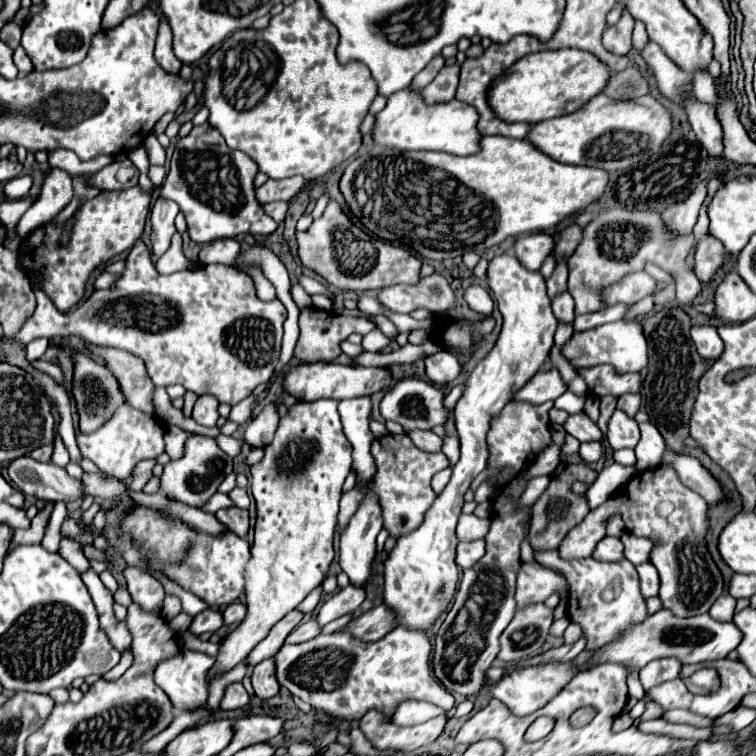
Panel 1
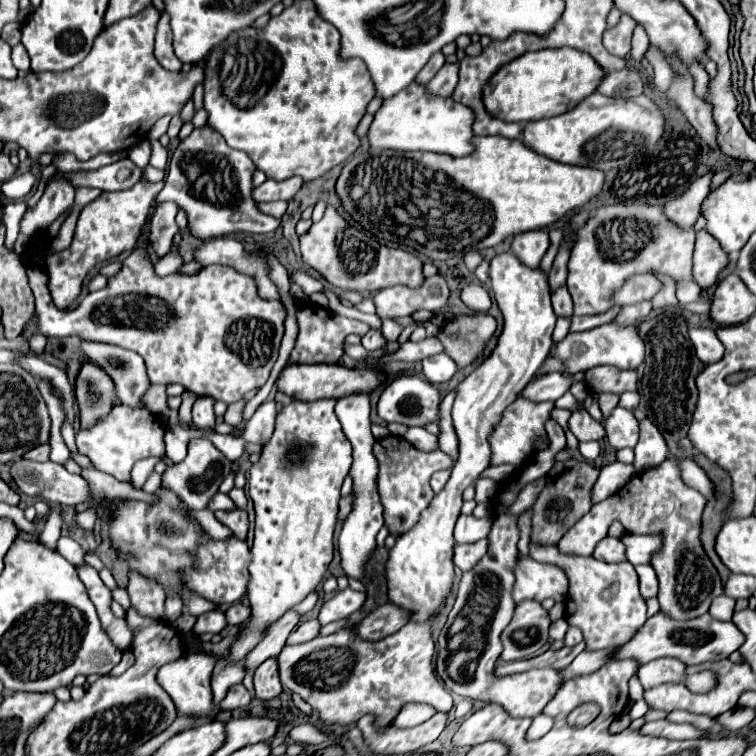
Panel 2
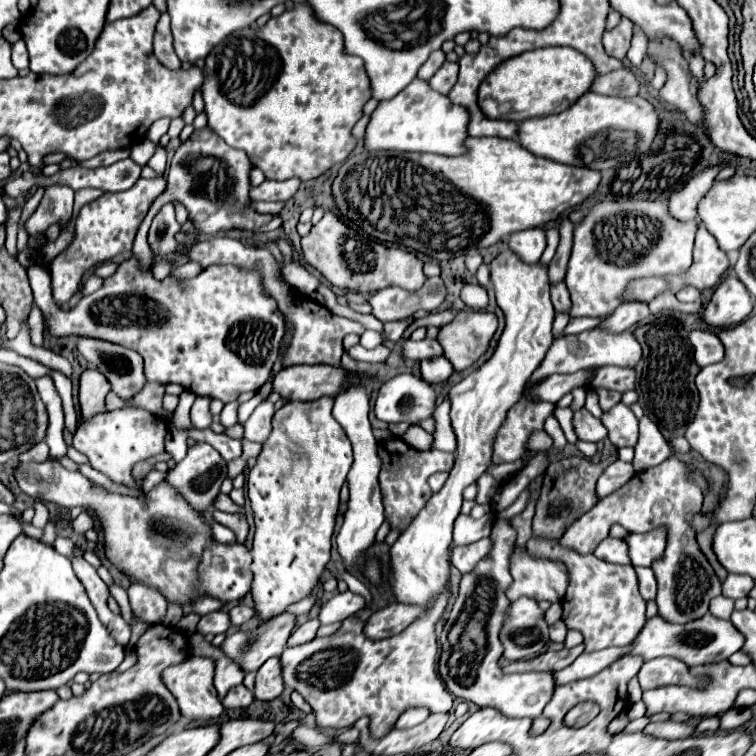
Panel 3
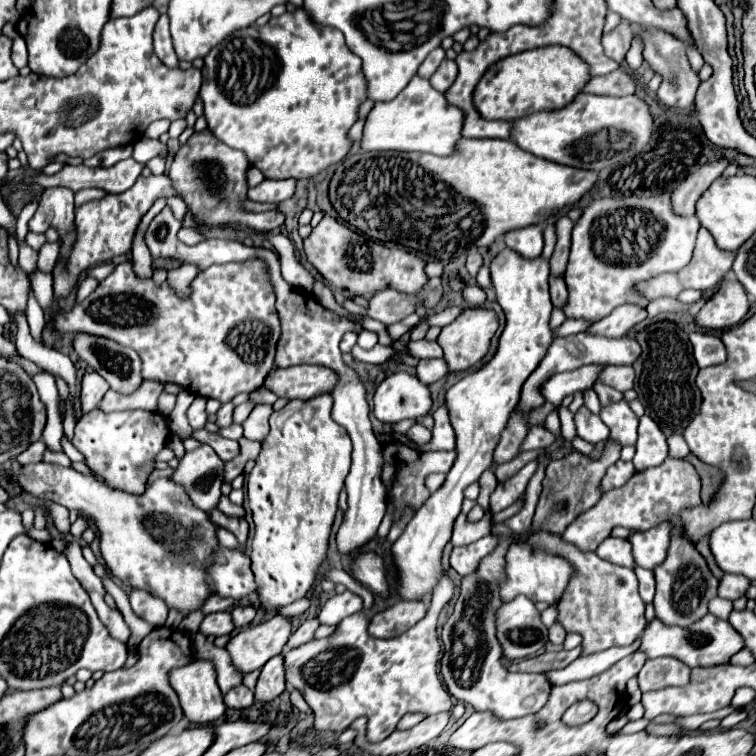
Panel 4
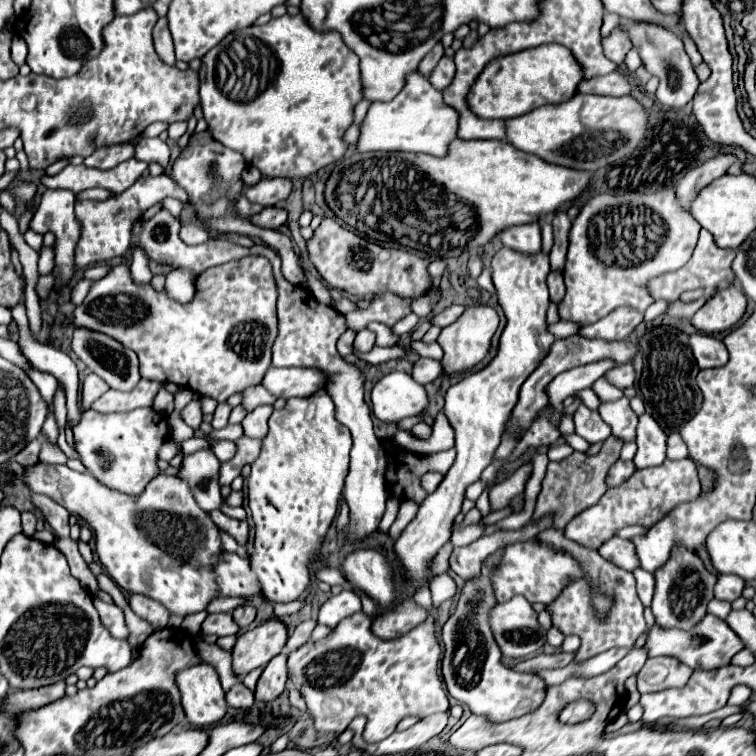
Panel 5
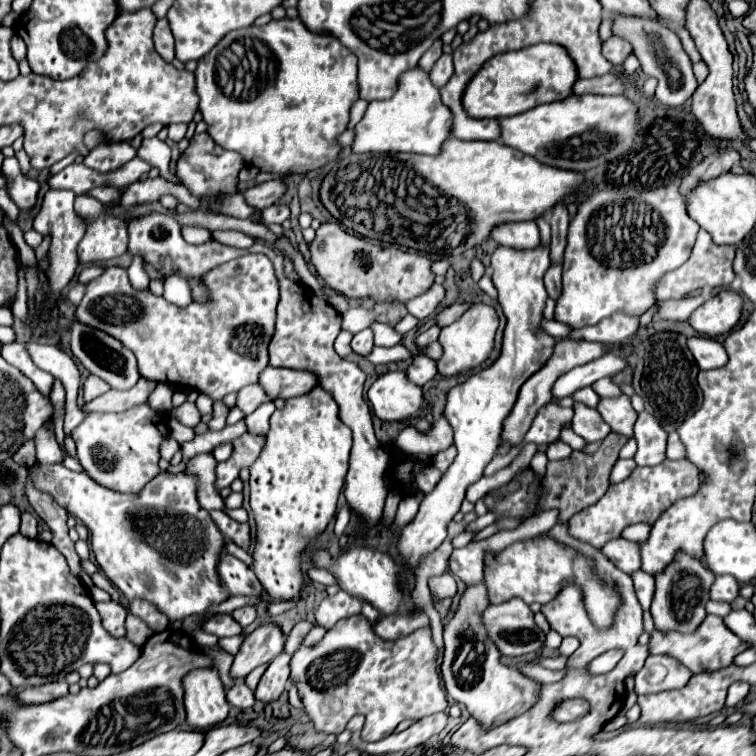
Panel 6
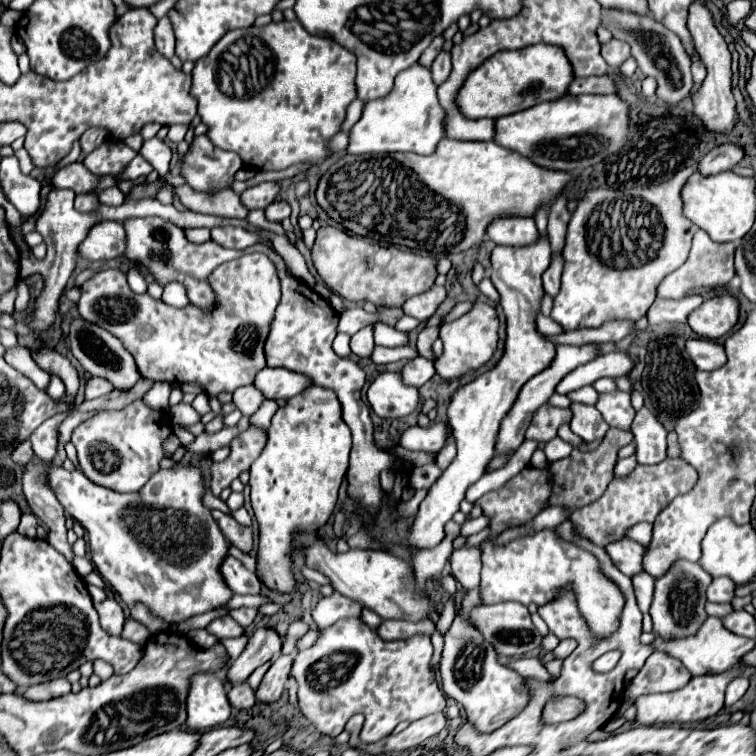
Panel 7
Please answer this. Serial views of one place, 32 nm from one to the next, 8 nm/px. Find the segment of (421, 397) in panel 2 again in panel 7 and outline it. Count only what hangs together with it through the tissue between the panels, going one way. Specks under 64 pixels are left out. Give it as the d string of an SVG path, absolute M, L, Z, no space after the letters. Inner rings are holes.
M382 372L368 388L368 402L380 418L402 418L420 404L420 394L402 382L400 372Z

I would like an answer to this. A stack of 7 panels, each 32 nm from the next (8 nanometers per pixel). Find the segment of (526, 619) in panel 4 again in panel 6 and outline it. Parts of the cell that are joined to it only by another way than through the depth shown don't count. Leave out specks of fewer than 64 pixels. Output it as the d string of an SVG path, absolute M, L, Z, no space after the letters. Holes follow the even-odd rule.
M522 600L492 604L482 612L488 638L502 656L526 656L542 648L544 634L532 618L532 610Z

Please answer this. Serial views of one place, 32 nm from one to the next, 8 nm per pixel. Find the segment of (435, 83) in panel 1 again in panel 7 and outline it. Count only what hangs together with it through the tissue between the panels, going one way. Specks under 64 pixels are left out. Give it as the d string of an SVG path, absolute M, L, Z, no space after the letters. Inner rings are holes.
M442 50L438 56L436 56L436 60L432 62L432 78L434 78L434 82L436 84L442 84L448 76L450 76L450 72L452 72L452 64L450 64L450 52L446 52L446 50Z

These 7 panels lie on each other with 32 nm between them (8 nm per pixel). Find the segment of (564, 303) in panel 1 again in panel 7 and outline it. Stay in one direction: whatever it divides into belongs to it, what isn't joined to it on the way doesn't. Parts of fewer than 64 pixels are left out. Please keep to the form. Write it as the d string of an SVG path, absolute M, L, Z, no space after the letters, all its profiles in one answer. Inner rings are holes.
M556 254L552 256L552 262L550 266L546 268L544 276L542 276L542 284L544 284L544 290L550 294L550 296L556 296L556 292L560 290L560 274L562 274L562 254Z

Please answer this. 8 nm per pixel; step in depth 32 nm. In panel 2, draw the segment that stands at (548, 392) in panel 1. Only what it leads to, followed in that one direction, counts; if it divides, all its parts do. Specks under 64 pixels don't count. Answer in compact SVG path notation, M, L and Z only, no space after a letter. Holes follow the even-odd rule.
M558 372L544 374L544 376L534 378L526 386L522 390L522 396L532 400L532 402L544 402L544 400L556 402L560 396L564 396L570 390L570 386L574 382L580 382L580 380L584 380L584 372L578 372L578 374L572 374L572 376L564 376L564 374L558 374Z

